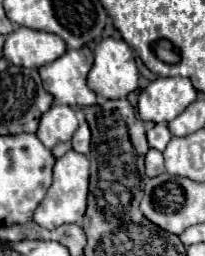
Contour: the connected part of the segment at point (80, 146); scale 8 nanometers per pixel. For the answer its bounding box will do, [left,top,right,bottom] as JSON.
[73,122,91,154]

